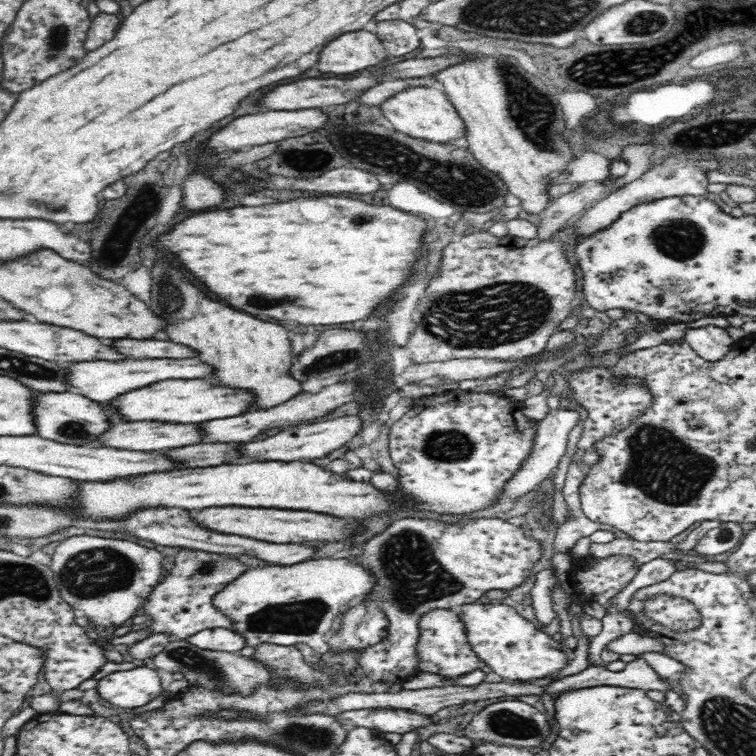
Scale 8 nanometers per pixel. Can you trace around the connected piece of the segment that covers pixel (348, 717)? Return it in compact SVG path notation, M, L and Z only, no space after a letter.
M390 708L349 710L335 717L336 721L342 723L342 727L347 731L353 727L366 727L382 733L404 734L431 723L430 717Z

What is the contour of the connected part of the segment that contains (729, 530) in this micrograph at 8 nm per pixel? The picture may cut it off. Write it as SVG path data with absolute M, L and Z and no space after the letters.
M721 522L718 527L708 530L693 550L700 553L700 556L729 555L737 549L742 538L744 532L740 522Z

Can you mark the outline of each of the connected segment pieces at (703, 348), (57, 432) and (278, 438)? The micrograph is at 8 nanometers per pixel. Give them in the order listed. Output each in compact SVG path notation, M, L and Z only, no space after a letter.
M709 325L702 328L686 328L683 342L687 343L706 361L722 360L734 342L724 327Z
M72 390L66 392L42 392L38 400L32 400L36 408L34 410L34 422L36 422L35 434L48 440L74 445L94 445L98 440L98 434L102 430L108 430L108 426L115 421L99 402L90 400L84 395Z
M347 415L324 422L299 425L296 428L285 429L265 439L238 443L236 453L240 457L239 462L242 463L322 459L333 450L336 450L336 448L344 446L354 435L358 434L358 430L360 430L360 418L357 415Z

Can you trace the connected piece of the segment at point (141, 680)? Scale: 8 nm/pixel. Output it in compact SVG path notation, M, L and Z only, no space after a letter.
M135 667L106 674L97 682L95 692L122 711L124 708L144 706L146 702L154 700L162 692L162 686L155 670Z

